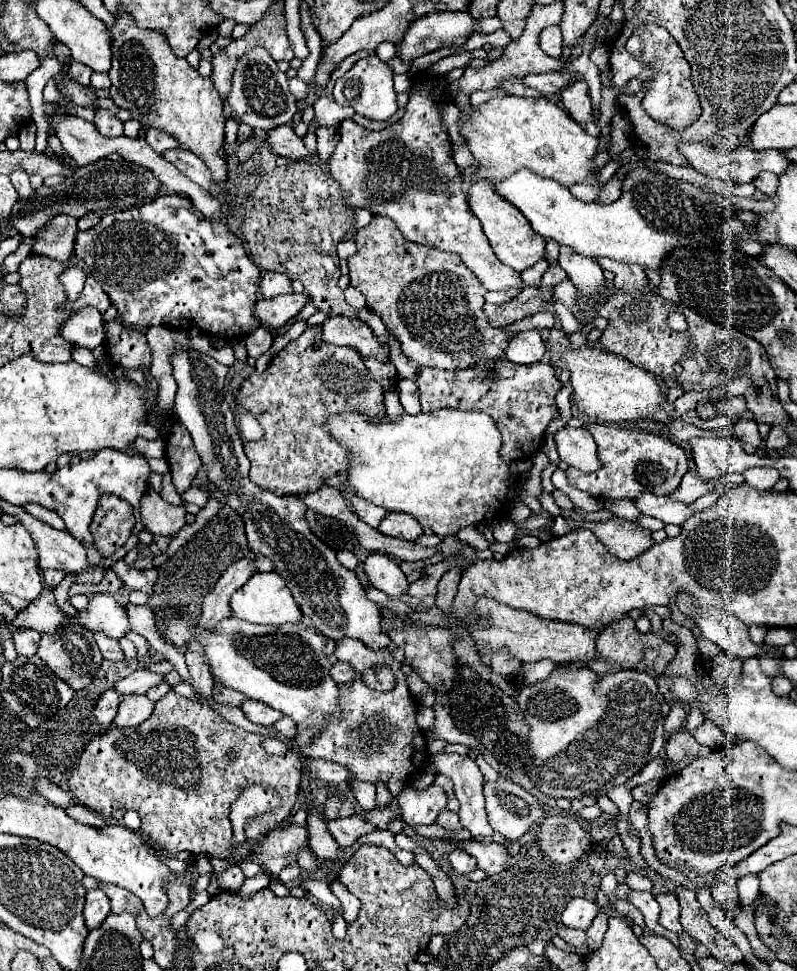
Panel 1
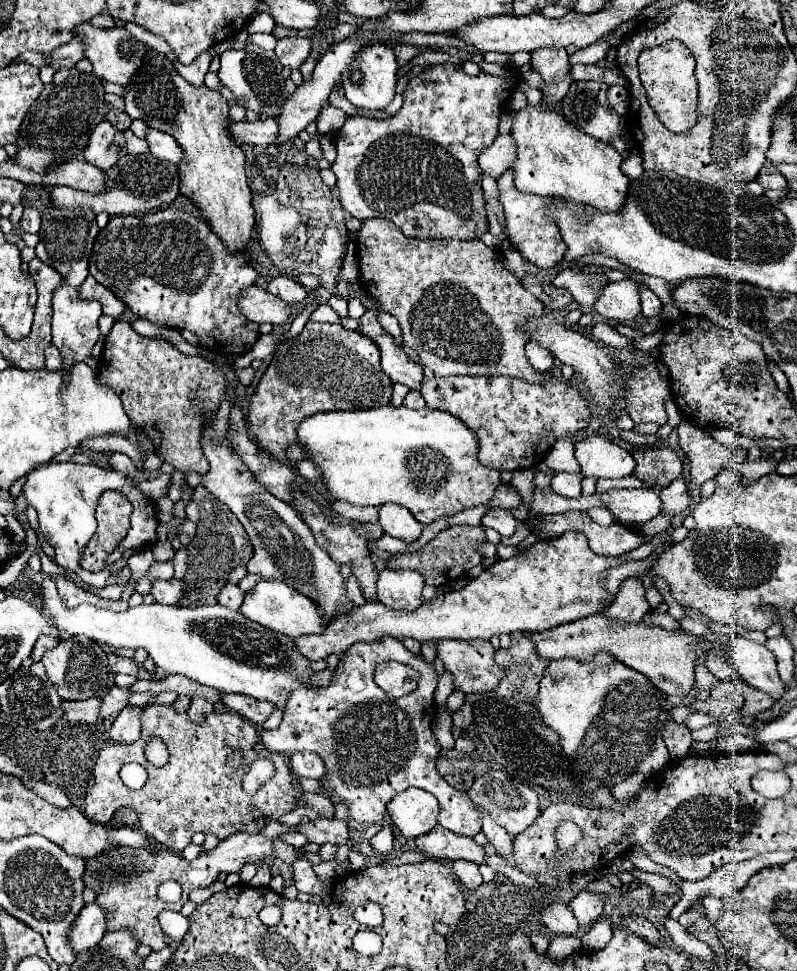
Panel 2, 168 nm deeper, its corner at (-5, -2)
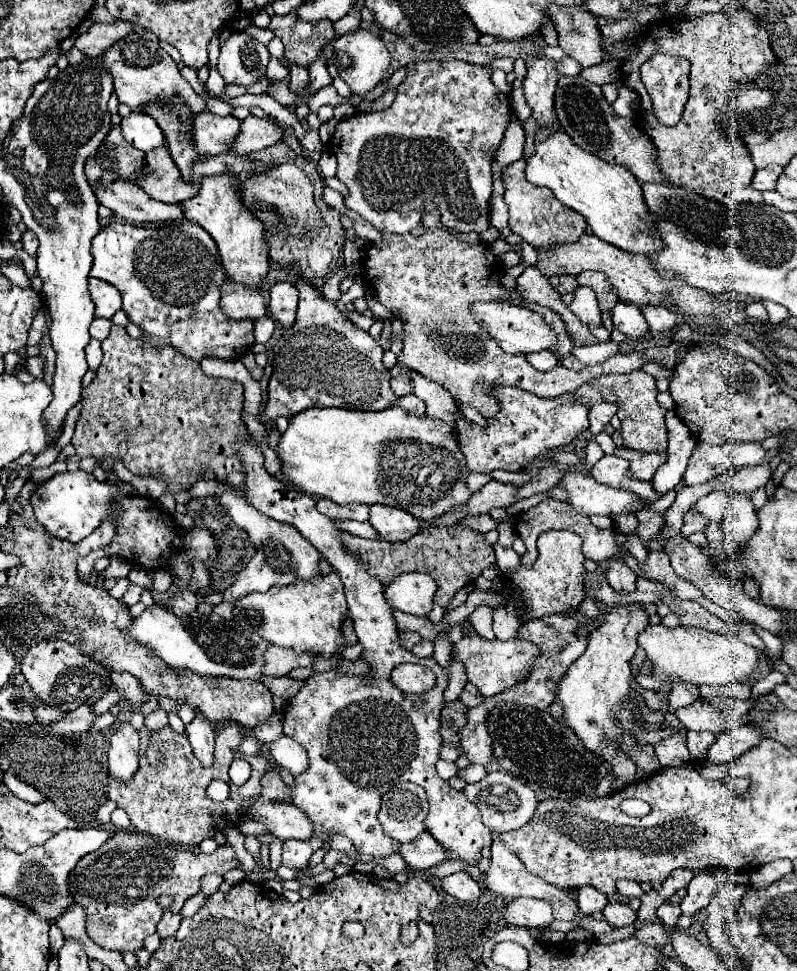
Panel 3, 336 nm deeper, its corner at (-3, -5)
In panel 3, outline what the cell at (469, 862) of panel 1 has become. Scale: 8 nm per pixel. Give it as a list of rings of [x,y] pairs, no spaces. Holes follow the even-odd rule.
[[[465,871],[453,873],[441,881],[441,887],[445,893],[459,901],[477,901],[481,897],[481,889],[475,879],[471,879]]]

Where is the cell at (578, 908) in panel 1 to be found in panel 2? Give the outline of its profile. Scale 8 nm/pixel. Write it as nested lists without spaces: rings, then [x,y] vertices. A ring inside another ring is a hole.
[[[579,892],[571,902],[569,902],[569,908],[571,912],[575,914],[579,926],[587,928],[591,926],[599,916],[601,916],[601,910],[603,910],[603,902],[599,896],[591,894],[591,892]]]

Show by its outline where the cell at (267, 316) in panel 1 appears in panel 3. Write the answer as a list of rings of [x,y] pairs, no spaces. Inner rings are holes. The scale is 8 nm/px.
[[[225,281],[221,285],[221,311],[231,319],[259,319],[265,315],[265,299],[257,289],[249,289],[243,285],[231,285]]]

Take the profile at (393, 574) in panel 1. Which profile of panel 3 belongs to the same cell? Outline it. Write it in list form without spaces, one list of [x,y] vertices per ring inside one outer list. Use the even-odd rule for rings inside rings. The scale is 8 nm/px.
[[[405,573],[385,587],[385,601],[403,613],[427,617],[433,607],[435,591],[437,583],[429,575]]]

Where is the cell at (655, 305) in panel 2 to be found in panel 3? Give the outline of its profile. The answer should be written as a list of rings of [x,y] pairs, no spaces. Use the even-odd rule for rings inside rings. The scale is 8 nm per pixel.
[[[645,307],[643,315],[649,323],[649,329],[655,333],[667,333],[677,325],[677,315],[665,307]]]

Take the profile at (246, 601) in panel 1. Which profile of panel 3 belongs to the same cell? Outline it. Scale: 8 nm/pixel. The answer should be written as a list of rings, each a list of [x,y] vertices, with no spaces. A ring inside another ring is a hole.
[[[335,571],[295,581],[295,585],[273,585],[265,593],[249,593],[235,603],[233,615],[243,629],[259,633],[271,645],[323,655],[325,659],[341,659],[341,651],[347,647],[347,639],[341,631],[347,619],[347,601],[343,581]]]

